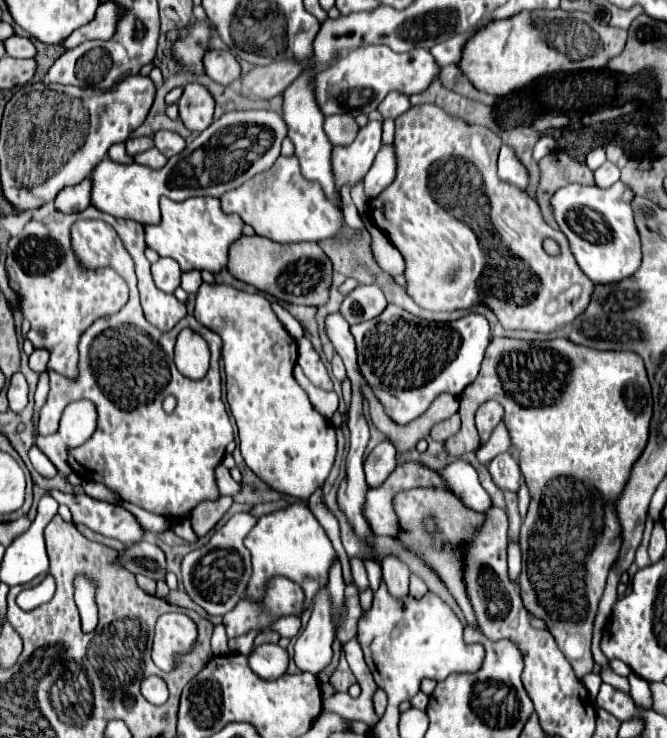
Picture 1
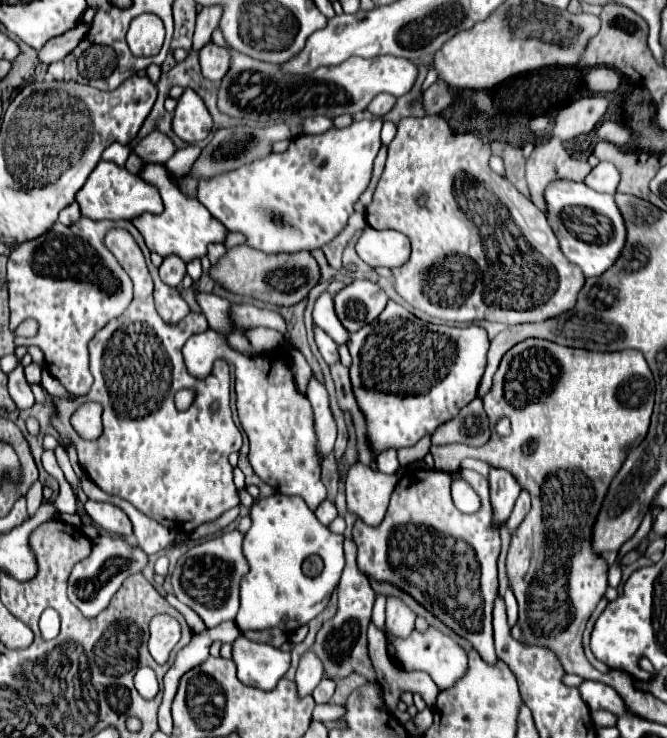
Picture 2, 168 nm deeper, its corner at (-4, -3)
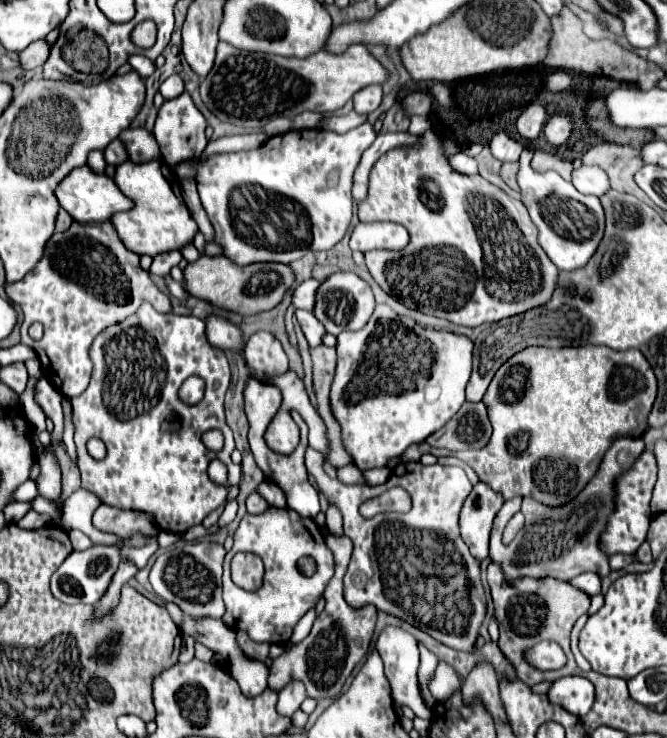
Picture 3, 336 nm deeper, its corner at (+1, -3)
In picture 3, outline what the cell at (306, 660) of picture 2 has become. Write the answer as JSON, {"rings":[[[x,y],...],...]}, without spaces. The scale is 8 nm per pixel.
{"rings":[[[291,681],[281,693],[279,693],[279,701],[277,701],[277,713],[281,713],[283,717],[291,717],[299,705],[305,699],[305,687],[299,681]]]}

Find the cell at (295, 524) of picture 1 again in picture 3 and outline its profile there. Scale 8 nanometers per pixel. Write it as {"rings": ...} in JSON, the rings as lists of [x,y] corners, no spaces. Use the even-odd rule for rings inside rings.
{"rings":[[[271,507],[269,513],[261,513],[261,515],[247,513],[233,535],[233,549],[225,555],[225,563],[223,563],[223,601],[225,601],[223,623],[235,631],[237,629],[247,631],[253,641],[285,645],[289,643],[297,621],[311,607],[315,607],[315,603],[323,595],[323,589],[329,583],[329,577],[333,577],[333,557],[329,557],[329,549],[325,549],[323,533],[313,521],[303,519],[293,509]],[[239,551],[249,551],[263,559],[265,577],[263,577],[261,589],[245,591],[233,585],[229,561]],[[301,557],[315,559],[313,577],[303,575],[299,571],[297,561]]]}

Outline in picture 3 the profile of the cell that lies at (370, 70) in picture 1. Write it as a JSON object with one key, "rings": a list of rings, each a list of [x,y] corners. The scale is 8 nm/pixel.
{"rings":[[[219,41],[215,65],[201,81],[201,99],[221,121],[237,127],[259,127],[259,123],[273,117],[291,119],[303,111],[331,113],[341,109],[357,89],[371,83],[379,85],[385,79],[387,71],[363,45],[349,45],[343,53],[321,49],[307,59],[297,59],[273,53],[243,51]]]}

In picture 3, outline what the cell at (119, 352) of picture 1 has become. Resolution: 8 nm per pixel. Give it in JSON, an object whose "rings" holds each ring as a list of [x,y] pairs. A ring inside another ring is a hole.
{"rings":[[[149,303],[141,305],[141,309],[127,317],[125,321],[105,329],[103,333],[97,335],[97,339],[93,341],[91,345],[91,361],[93,361],[93,375],[91,375],[91,383],[89,387],[79,395],[79,397],[73,397],[71,399],[71,405],[73,405],[73,423],[77,427],[77,465],[79,465],[79,471],[81,471],[81,487],[91,491],[93,495],[97,495],[101,499],[101,503],[105,505],[111,505],[111,507],[119,507],[119,509],[139,509],[139,511],[149,511],[157,517],[157,525],[159,529],[163,531],[171,531],[171,533],[179,533],[183,535],[187,529],[191,529],[193,525],[199,525],[211,511],[215,511],[217,507],[221,507],[225,501],[227,501],[227,493],[229,489],[227,487],[221,487],[221,485],[215,485],[209,475],[207,475],[207,465],[213,461],[213,459],[221,459],[227,469],[229,469],[229,485],[237,485],[239,483],[239,477],[241,477],[241,467],[235,465],[231,461],[231,451],[235,449],[235,441],[231,429],[225,425],[225,413],[223,413],[223,399],[225,399],[225,391],[229,387],[229,363],[227,363],[227,357],[221,349],[213,347],[207,337],[205,337],[205,323],[197,317],[185,317],[185,315],[175,315],[175,313],[157,313]],[[189,375],[199,375],[205,379],[207,387],[205,387],[205,397],[197,403],[197,405],[185,405],[177,391],[181,387],[181,383],[189,377]],[[209,429],[219,429],[223,433],[223,449],[221,451],[211,451],[205,447],[203,443],[203,433],[209,431]],[[91,437],[99,437],[105,447],[107,447],[107,457],[103,461],[95,461],[89,453],[87,453],[87,447],[85,443],[91,439]]]}

